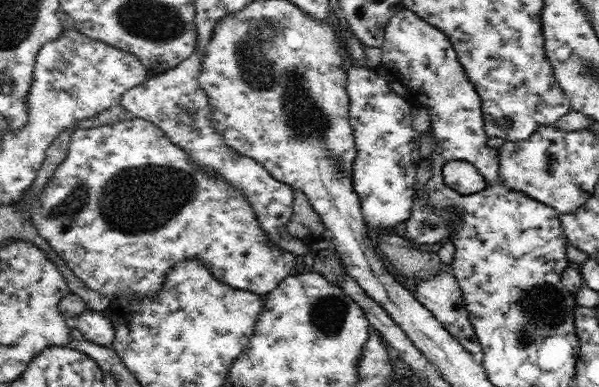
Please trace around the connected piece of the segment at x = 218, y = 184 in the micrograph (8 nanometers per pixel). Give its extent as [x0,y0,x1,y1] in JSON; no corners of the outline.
[18,117,298,302]

